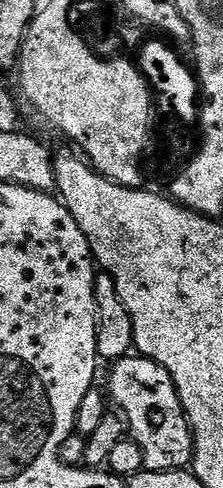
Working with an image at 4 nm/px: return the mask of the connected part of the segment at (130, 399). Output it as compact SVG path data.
M129 354L123 360L115 361L111 368L112 373L108 376L108 388L106 387L107 395L120 415L127 420L131 439L136 440L142 450L145 469L150 472L174 470L175 468L187 469L194 459L192 426L188 423L188 416L184 412L180 395L167 370L158 362L147 360L145 356L139 354Z

